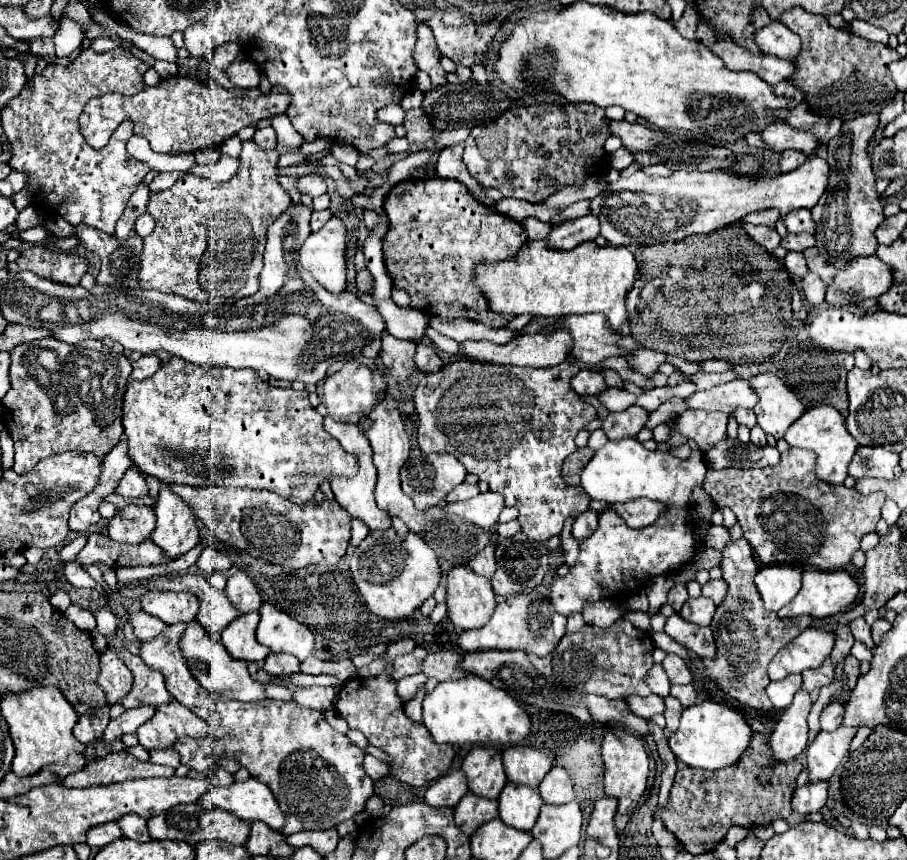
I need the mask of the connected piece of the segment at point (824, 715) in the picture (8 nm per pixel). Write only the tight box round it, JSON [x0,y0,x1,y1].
[821,701,845,731]

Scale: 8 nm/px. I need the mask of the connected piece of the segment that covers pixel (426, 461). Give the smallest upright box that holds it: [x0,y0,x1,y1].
[401,455,465,509]

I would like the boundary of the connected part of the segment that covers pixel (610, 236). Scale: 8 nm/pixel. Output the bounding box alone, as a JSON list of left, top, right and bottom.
[591,155,829,247]

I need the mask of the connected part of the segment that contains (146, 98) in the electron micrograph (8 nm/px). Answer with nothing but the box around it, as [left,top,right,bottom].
[79,75,289,153]

